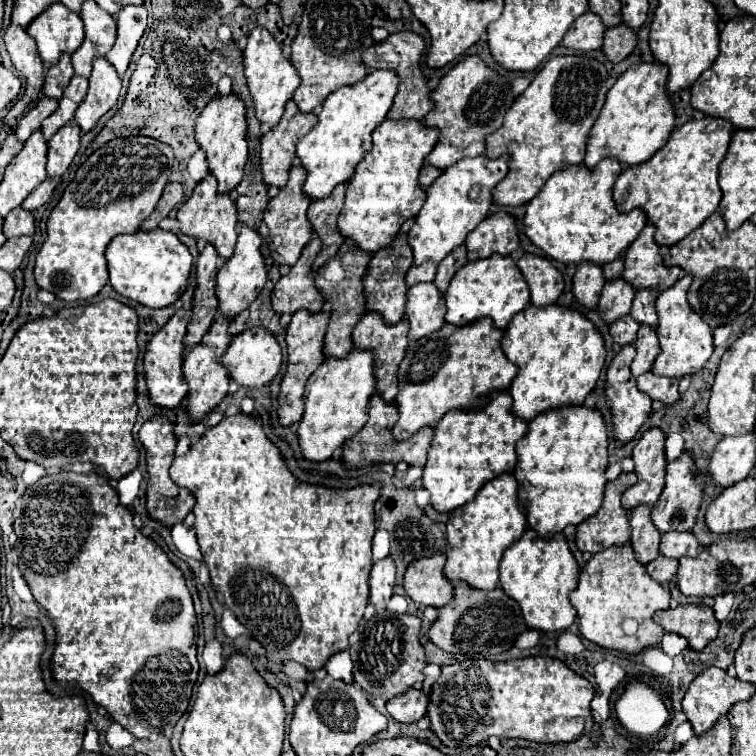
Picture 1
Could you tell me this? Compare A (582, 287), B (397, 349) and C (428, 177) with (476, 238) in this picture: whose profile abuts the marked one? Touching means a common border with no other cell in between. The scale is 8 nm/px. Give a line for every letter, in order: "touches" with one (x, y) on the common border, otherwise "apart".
A: apart
B: apart
C: apart

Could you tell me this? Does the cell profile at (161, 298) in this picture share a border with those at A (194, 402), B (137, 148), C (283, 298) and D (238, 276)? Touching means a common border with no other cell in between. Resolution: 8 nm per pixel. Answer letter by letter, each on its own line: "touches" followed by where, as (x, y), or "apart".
A: apart
B: touches (106, 247)
C: apart
D: apart

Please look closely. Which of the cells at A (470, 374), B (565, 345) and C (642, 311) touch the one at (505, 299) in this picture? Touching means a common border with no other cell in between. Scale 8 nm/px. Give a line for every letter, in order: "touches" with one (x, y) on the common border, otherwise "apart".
A: touches (477, 320)
B: touches (514, 316)
C: apart

